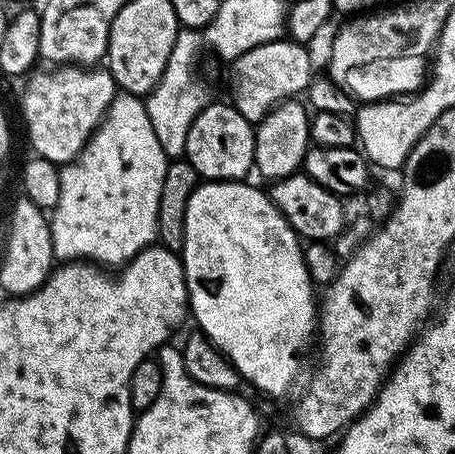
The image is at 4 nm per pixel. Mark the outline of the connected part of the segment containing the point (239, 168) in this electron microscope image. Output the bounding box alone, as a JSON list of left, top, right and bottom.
[185,103,255,181]

